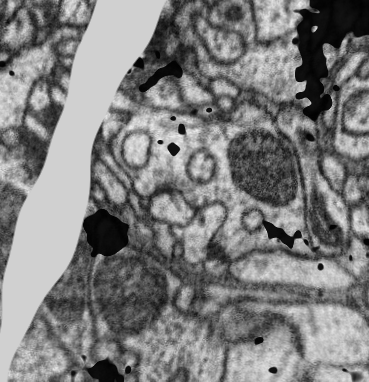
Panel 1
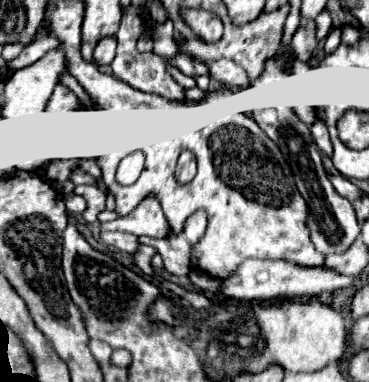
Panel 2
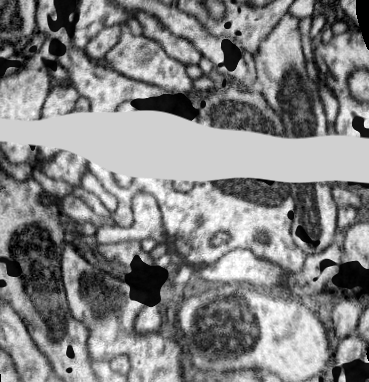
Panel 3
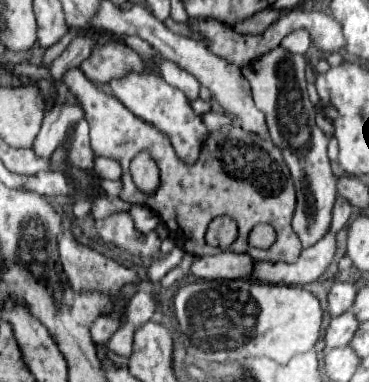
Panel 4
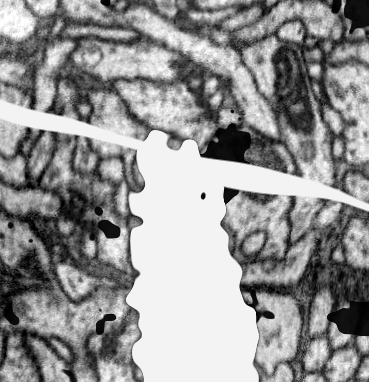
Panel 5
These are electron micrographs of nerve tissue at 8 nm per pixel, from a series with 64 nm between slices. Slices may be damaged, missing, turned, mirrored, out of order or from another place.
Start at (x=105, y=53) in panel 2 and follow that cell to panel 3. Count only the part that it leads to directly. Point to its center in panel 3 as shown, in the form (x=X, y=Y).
(x=106, y=40)

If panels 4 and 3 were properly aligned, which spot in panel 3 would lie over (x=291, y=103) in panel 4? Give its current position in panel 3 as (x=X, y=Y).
(x=292, y=74)

